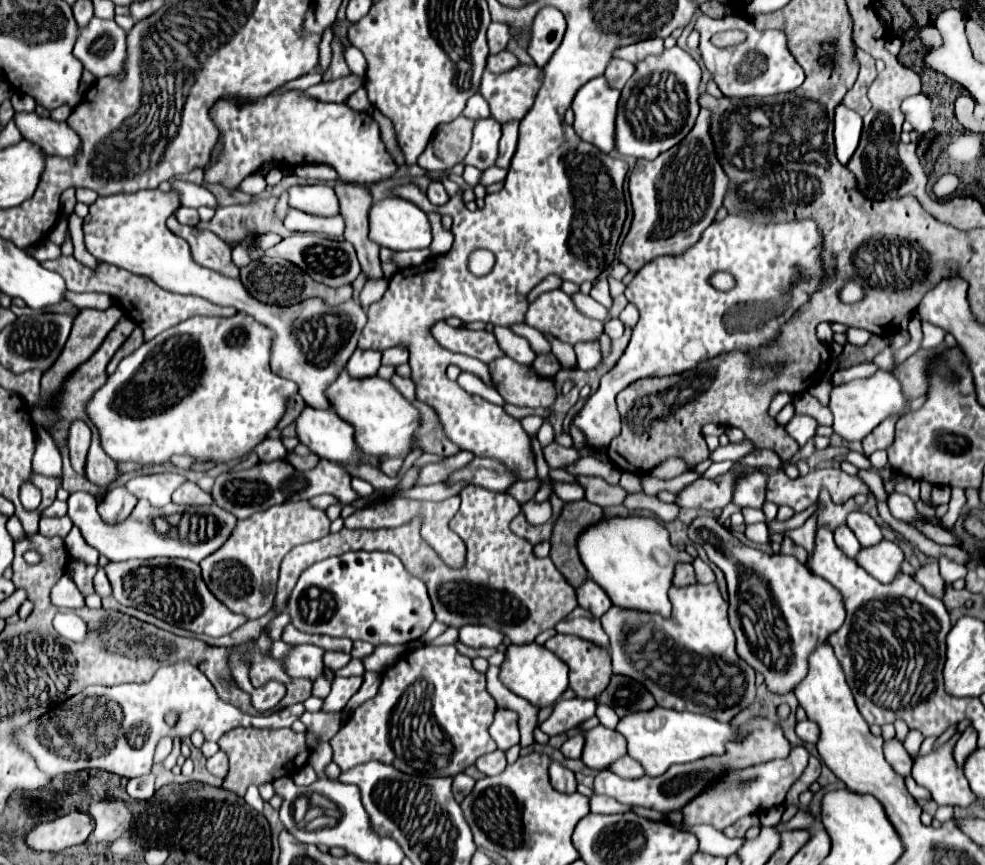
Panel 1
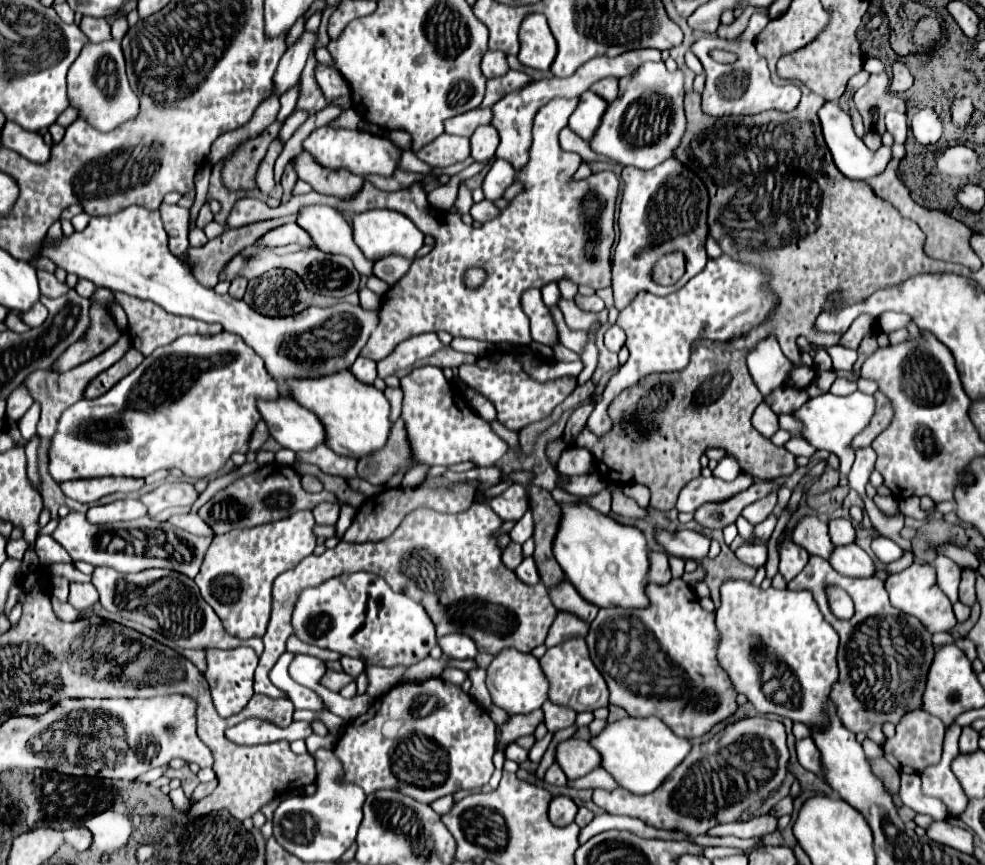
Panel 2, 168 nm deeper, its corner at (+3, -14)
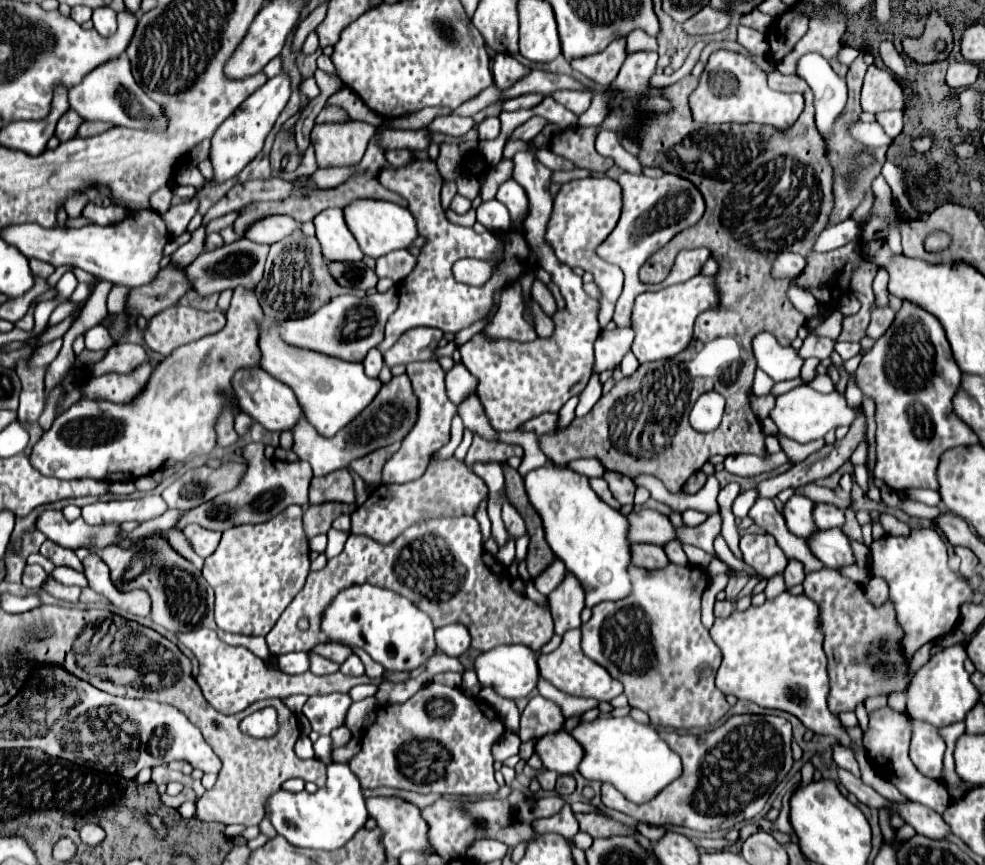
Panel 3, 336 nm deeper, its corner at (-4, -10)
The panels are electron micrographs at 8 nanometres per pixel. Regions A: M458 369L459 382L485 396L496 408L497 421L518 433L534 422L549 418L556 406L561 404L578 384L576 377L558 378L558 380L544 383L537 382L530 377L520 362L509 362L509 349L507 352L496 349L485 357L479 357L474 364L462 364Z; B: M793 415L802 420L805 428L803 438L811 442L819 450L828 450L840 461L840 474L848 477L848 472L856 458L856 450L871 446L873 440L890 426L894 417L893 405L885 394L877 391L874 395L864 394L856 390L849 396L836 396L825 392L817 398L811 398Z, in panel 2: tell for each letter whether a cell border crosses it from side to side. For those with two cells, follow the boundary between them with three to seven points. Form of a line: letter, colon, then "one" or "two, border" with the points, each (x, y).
A: one
B: two, border (874, 395), (875, 411), (869, 423), (852, 440), (852, 447), (855, 451)

